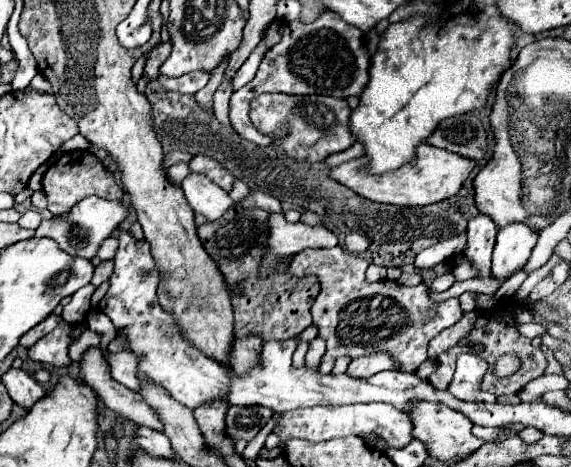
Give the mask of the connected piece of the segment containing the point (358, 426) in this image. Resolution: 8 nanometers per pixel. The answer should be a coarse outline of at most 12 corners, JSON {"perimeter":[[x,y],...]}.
{"perimeter":[[389,404],[299,408],[272,432],[321,442],[375,432],[393,448],[413,440],[411,416]]}

